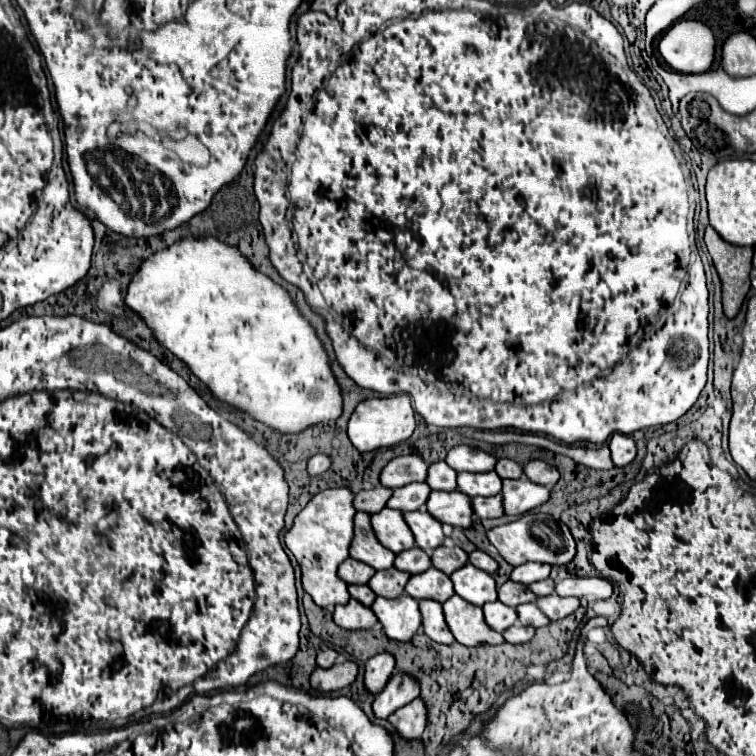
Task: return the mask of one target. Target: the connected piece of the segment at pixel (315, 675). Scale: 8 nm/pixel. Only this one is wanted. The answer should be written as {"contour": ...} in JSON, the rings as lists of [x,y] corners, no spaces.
{"contour":[[[346,660],[342,664],[334,664],[328,670],[316,668],[310,676],[310,684],[314,690],[328,694],[328,692],[336,692],[336,690],[350,686],[354,682],[356,674],[358,674],[358,666],[350,660]]]}

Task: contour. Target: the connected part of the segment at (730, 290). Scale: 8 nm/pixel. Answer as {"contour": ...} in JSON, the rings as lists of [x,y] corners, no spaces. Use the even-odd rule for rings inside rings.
{"contour":[[[712,226],[706,228],[706,246],[722,280],[722,304],[726,318],[734,318],[750,290],[752,248],[734,246],[722,240]]]}

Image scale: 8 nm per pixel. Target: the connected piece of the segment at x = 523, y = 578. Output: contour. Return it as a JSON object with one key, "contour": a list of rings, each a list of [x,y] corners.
{"contour":[[[522,564],[522,566],[516,566],[510,574],[510,580],[512,582],[518,582],[518,584],[532,584],[532,582],[538,582],[538,580],[544,580],[546,576],[550,574],[550,566],[542,566],[542,564]]]}

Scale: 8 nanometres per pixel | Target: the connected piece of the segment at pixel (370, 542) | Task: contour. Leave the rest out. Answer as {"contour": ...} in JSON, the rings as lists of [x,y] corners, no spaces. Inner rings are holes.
{"contour":[[[356,512],[354,516],[354,540],[350,544],[350,558],[360,560],[374,570],[386,570],[394,562],[394,554],[386,550],[370,530],[370,514]]]}

